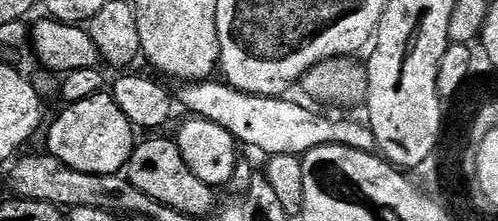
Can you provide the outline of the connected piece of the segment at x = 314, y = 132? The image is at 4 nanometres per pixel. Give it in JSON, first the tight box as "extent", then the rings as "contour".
{"extent":[177,80,377,157],"contour":[[[205,80],[202,82],[185,83],[178,94],[177,103],[188,110],[187,113],[195,117],[210,120],[230,132],[241,145],[248,145],[271,155],[294,155],[301,157],[308,151],[326,144],[344,145],[356,150],[373,153],[377,149],[374,134],[363,121],[350,120],[347,123],[342,120],[330,120],[322,118],[318,113],[285,97],[258,97],[256,94],[246,94],[220,80]]]}

